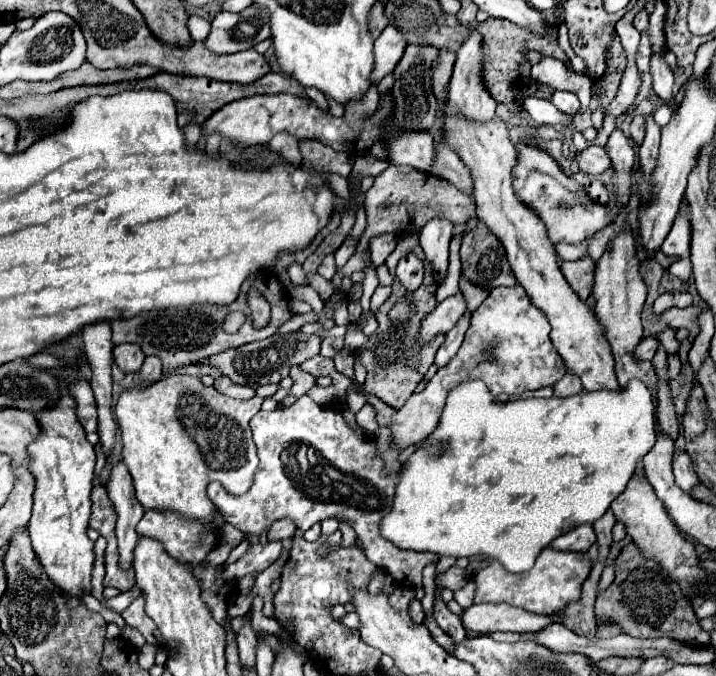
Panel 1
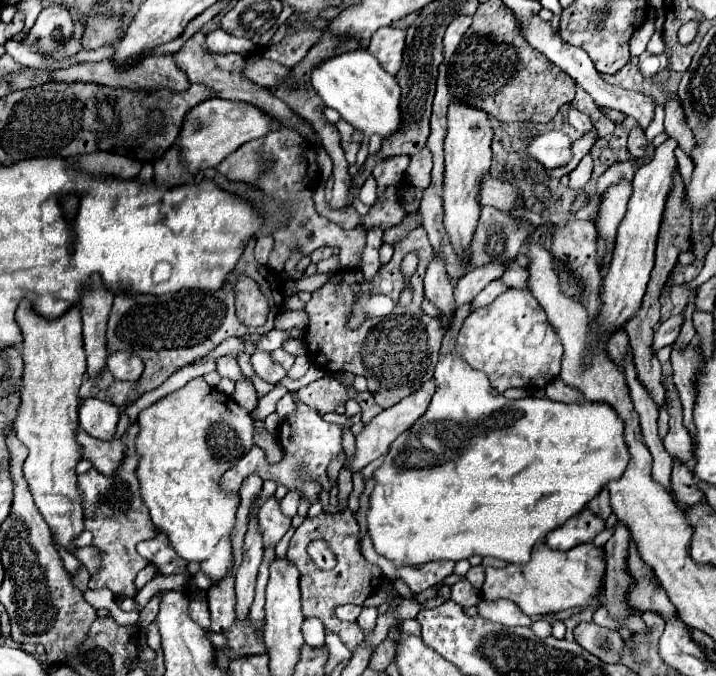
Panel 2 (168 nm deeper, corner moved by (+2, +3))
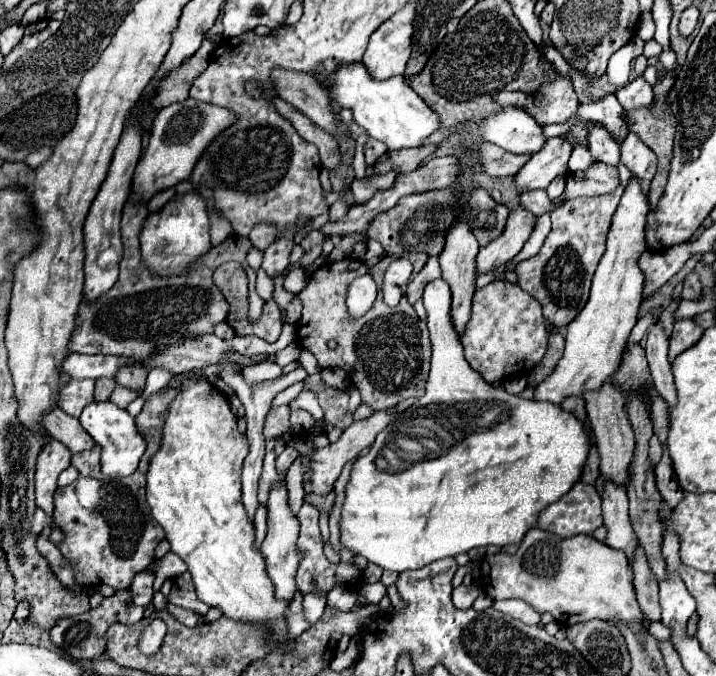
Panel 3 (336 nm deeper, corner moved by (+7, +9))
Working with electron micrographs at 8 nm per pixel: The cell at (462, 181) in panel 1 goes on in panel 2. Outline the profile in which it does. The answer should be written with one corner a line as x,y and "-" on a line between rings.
489,172
483,174
481,178
481,188
479,188
479,204
485,206
495,206
499,210
509,210
515,204
517,190
507,186
501,180
495,180
489,176

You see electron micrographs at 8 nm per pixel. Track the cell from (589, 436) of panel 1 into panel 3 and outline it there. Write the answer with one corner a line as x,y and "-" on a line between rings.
436,278
436,280
426,284
426,288
424,288
424,306
426,306
426,312
428,312
428,330
430,330
430,340
432,340
432,368
430,368
430,376
428,376
428,384
426,384
426,394
422,398
418,398
406,412
402,412
392,424
388,424
378,434
378,440
372,444
372,448
356,460
356,464
350,472
348,484
346,484
344,506
342,506
342,512
340,512
340,542
346,550
350,550
352,554
364,556
368,562
380,566
382,570
392,570
392,572
418,570
418,568
422,568
426,564
432,564
440,558
456,556
460,552
468,552
468,550
478,548
478,546
490,546
490,544
506,546
506,544
512,544
512,542
520,542
524,538
524,534
530,528
536,526
538,514
546,506
550,506
558,498
562,498
574,486
574,482
580,478
582,466
588,458
590,434
584,430
580,420
576,420
572,414
566,414
566,410
562,410
560,406
554,406
552,402
524,400
520,396
498,390
498,388
490,386
482,376
478,376
470,368
470,364
464,358
464,348
458,340
458,334
456,334
456,330
450,322
450,302
452,302
452,294
450,294
448,284
442,278

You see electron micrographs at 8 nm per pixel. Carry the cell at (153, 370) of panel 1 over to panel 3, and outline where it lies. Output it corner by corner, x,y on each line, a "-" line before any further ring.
108,378
96,380
96,394
94,394
96,400
108,400
110,394
112,394
112,390
114,390
114,386
116,386
114,380
108,380

